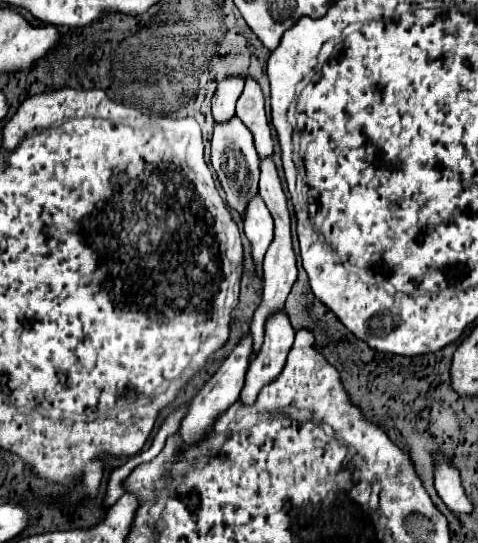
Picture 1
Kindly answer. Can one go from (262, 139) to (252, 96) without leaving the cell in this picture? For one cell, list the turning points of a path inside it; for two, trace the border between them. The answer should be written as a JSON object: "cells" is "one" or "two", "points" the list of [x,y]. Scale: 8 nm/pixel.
{"cells":"one","points":[[260,117]]}

